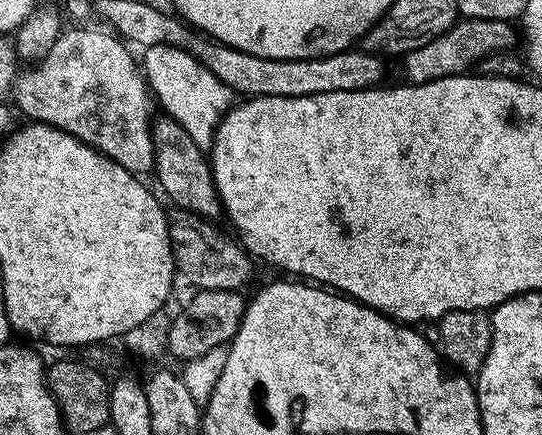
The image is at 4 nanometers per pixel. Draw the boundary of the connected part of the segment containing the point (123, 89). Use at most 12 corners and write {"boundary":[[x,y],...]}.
{"boundary":[[83,25],[23,75],[34,122],[132,173],[155,162],[147,80]]}

